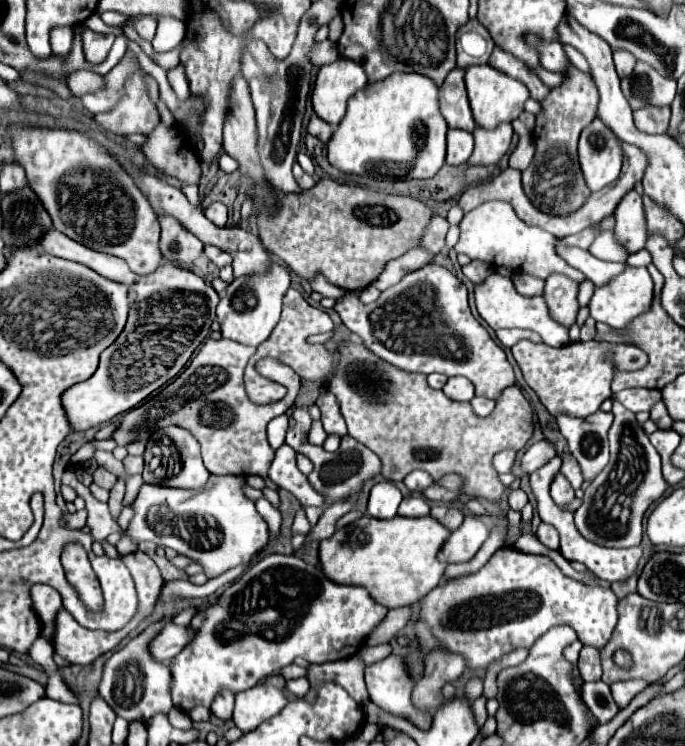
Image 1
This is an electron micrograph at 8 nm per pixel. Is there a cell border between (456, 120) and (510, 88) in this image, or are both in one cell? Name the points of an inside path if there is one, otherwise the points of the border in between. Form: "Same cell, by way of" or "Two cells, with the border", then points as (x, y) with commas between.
Two cells, with the border (467, 68), (465, 74), (465, 86), (467, 89), (467, 96), (469, 99), (470, 109), (472, 110), (474, 121), (476, 122), (477, 126)

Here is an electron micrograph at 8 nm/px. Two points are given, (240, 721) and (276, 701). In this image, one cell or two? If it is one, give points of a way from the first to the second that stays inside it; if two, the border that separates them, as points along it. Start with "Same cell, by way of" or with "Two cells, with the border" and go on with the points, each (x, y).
Same cell, by way of (258, 712)

